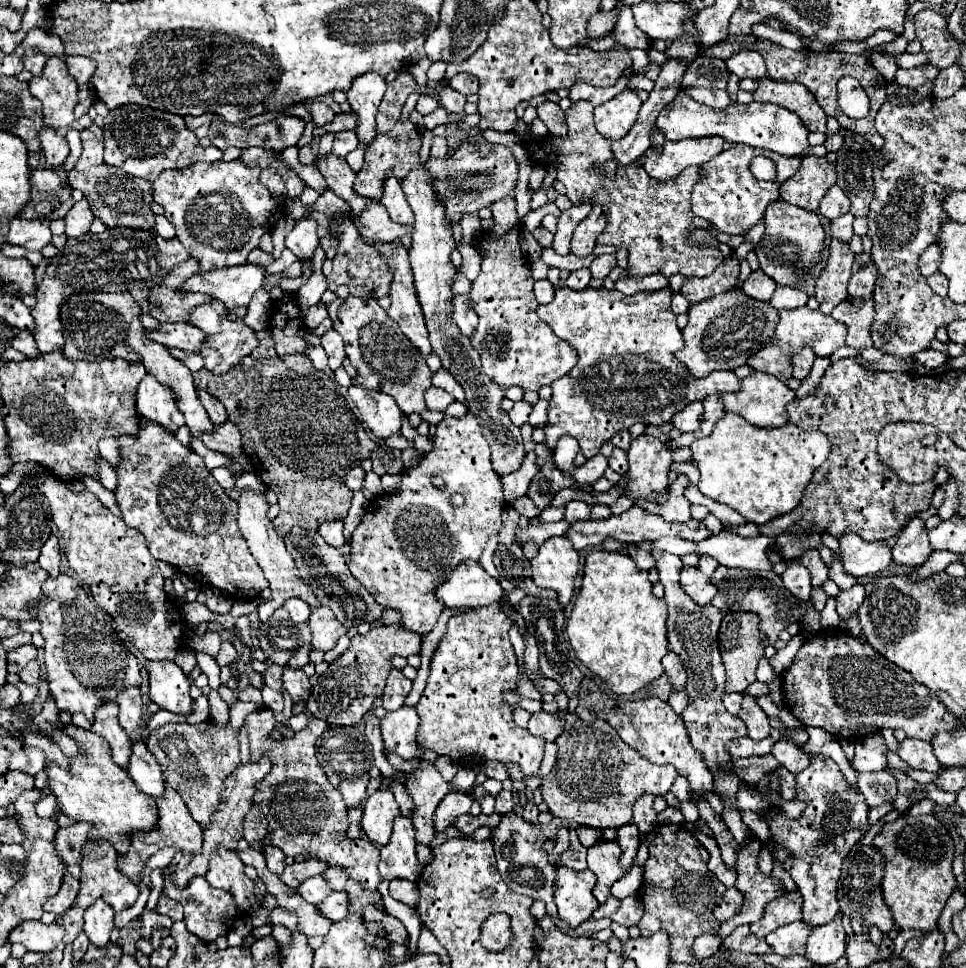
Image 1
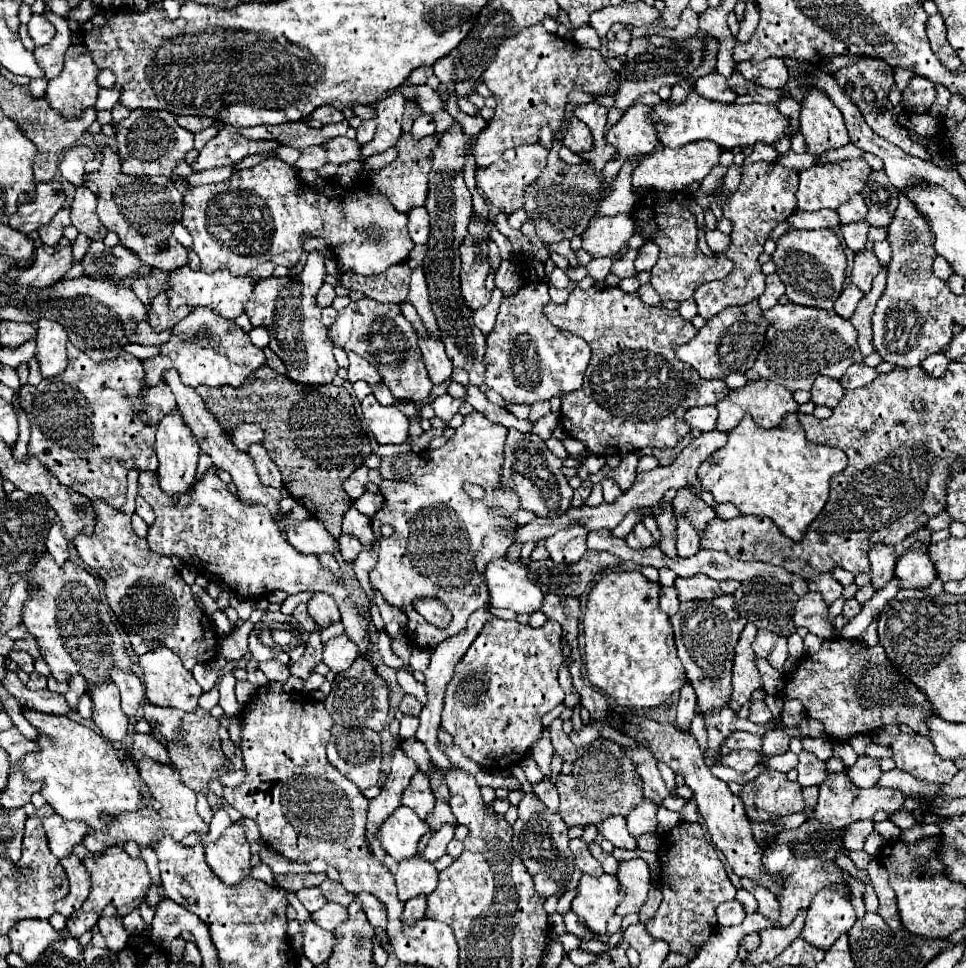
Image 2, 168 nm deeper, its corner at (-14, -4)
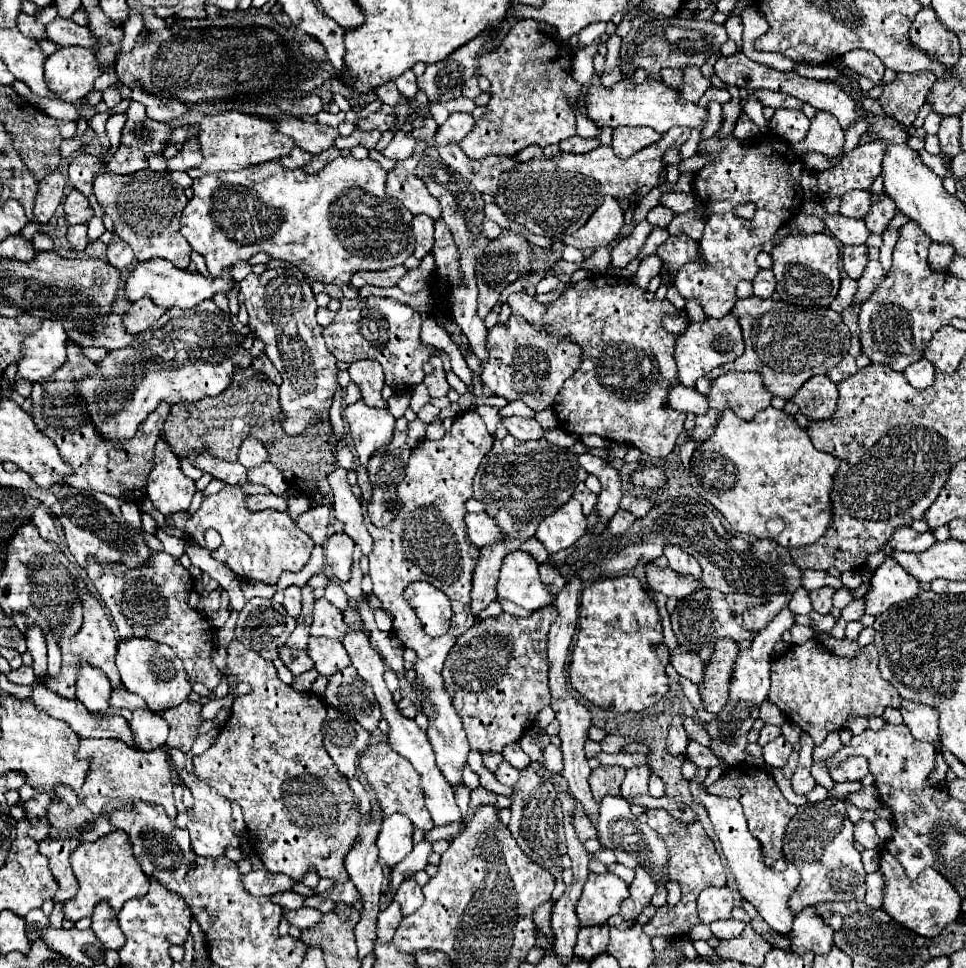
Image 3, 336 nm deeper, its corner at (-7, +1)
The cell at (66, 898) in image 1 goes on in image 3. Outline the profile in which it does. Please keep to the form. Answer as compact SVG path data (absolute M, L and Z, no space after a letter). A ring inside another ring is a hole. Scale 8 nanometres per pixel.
M63 835L59 839L49 837L39 843L39 853L49 859L49 869L53 873L55 881L59 883L59 891L53 899L55 903L67 901L69 897L73 897L77 893L77 881L75 881L75 875L69 865L69 857L71 857L73 849L77 849L77 845L79 845L79 839L75 839L71 835Z

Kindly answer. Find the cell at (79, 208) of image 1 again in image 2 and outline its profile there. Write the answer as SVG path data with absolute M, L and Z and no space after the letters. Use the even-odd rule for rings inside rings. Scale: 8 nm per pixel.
M88 186L76 188L72 202L72 226L76 226L80 234L86 234L92 240L102 240L108 232L96 214L96 196Z

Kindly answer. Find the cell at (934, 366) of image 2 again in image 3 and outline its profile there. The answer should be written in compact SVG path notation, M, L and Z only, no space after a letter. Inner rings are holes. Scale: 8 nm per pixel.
M921 357L915 363L911 363L903 373L905 373L907 381L915 389L927 389L933 383L933 377L935 377L935 369L933 369L933 365L925 357Z

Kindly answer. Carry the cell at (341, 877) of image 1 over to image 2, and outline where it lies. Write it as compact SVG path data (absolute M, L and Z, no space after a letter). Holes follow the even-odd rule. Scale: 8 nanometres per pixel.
M324 880L322 884L320 884L320 888L322 888L322 892L324 892L324 896L330 900L330 902L338 902L338 904L342 904L342 906L348 906L352 900L354 900L354 894L350 894L348 890L344 890L344 886L340 884L340 882L336 882L336 880Z

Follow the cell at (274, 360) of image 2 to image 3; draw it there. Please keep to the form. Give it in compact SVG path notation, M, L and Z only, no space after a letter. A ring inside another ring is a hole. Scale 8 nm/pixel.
M263 355L263 357L259 357L259 359L253 359L253 363L251 363L251 367L257 371L257 373L263 373L263 375L267 375L275 385L279 385L279 381L281 381L281 377L279 377L279 371L275 371L275 367L269 363L269 359Z

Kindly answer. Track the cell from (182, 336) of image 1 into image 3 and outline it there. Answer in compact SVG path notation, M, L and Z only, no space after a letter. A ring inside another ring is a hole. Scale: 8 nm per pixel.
M109 315L109 323L101 333L79 333L71 329L71 333L67 333L67 339L79 347L105 347L111 351L131 345L137 339L137 335L129 335L125 331L121 315Z

